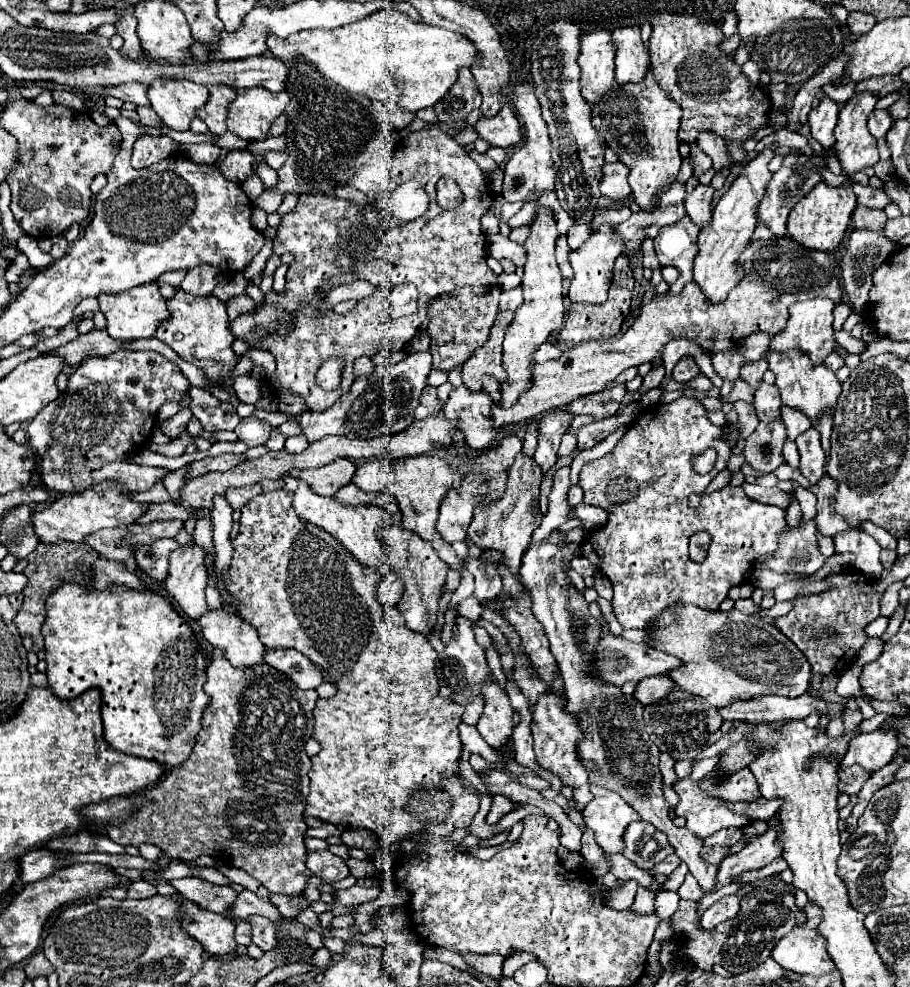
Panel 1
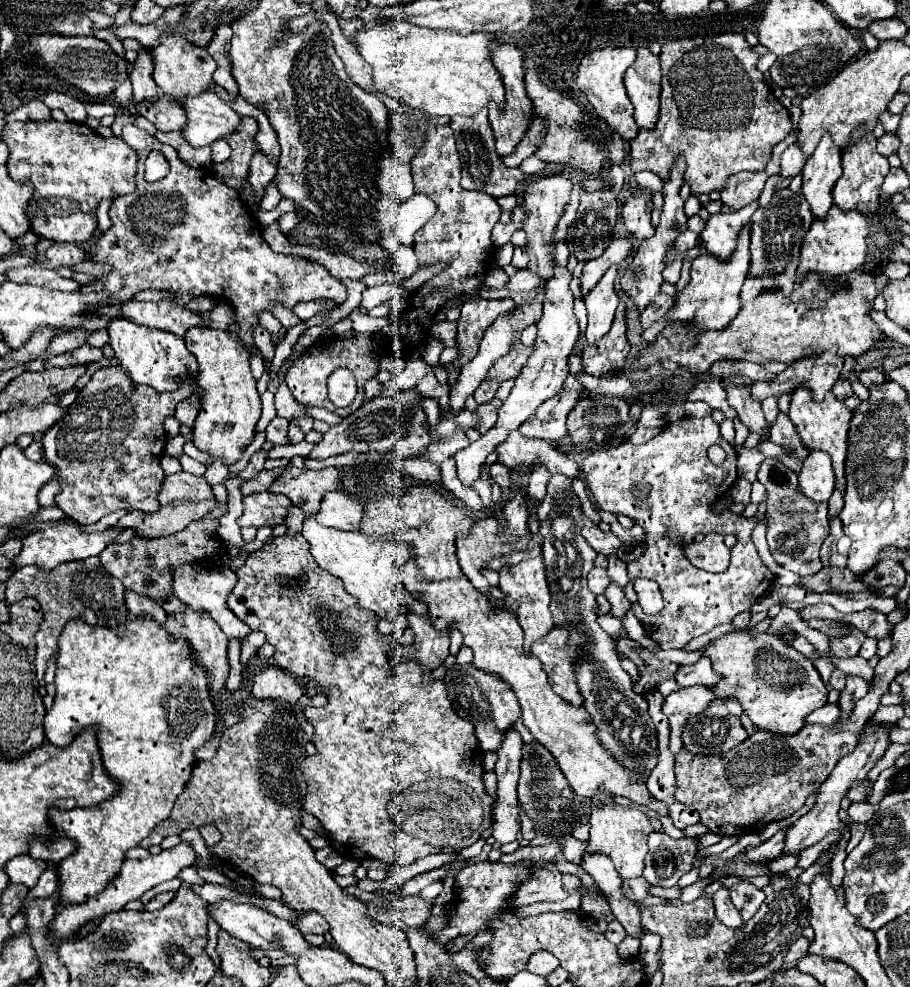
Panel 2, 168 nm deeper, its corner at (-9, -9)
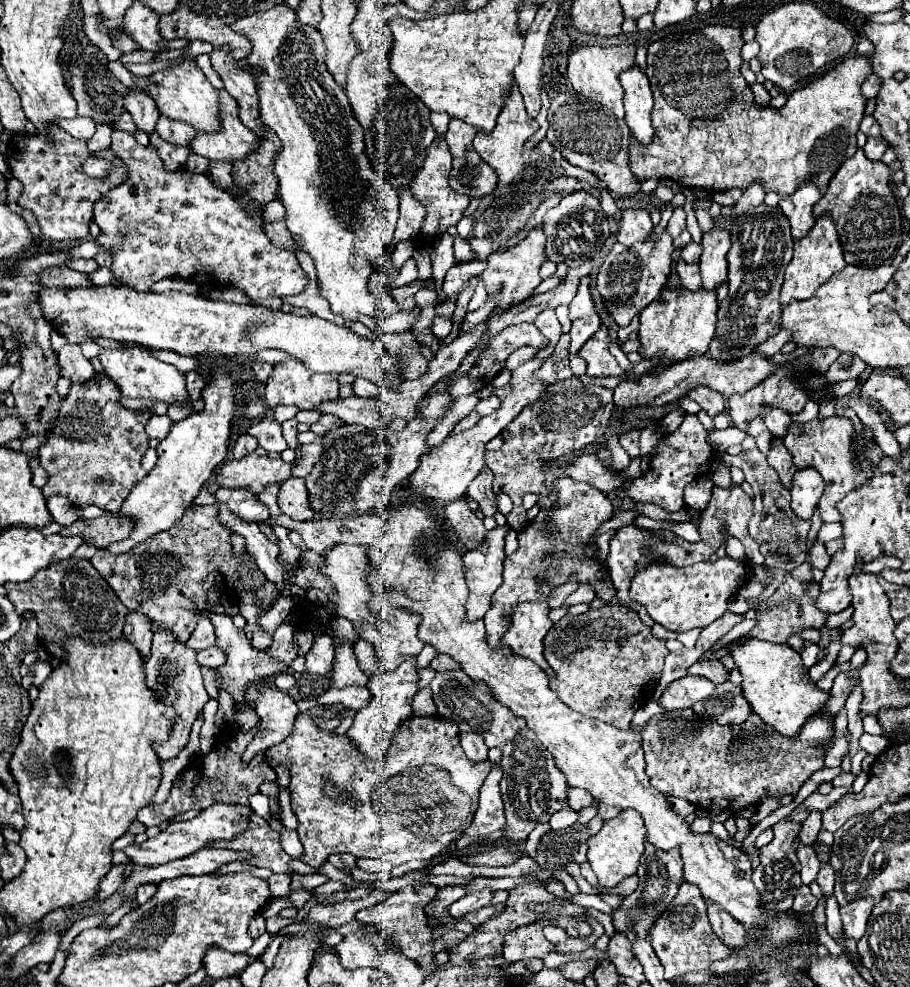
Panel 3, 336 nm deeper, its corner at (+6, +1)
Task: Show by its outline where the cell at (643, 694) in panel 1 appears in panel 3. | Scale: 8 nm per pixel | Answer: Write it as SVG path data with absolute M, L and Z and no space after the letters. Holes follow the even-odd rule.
M685 675L677 681L673 681L665 693L659 699L659 705L663 705L667 711L687 709L693 707L697 701L707 699L715 689L715 683L711 683L705 677L699 675Z

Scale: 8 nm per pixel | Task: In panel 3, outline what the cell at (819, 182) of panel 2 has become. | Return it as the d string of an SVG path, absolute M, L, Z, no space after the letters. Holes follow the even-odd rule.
M805 183L801 185L801 189L797 189L797 193L787 199L781 199L781 211L789 219L791 235L795 241L803 239L815 225L813 205L819 201L819 197L821 193L817 193L817 187Z

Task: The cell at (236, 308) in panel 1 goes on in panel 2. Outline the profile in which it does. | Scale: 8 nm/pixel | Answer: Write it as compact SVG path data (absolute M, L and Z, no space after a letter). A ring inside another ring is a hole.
M262 325L252 327L252 339L254 339L254 345L262 351L262 359L272 359L274 357L272 335L270 335L268 329L264 329Z

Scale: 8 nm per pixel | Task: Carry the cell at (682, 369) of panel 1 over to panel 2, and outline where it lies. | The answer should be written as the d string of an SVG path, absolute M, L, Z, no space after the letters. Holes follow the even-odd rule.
M710 379L710 381L698 381L694 385L694 389L688 393L688 399L690 401L706 401L712 409L720 409L728 419L734 419L736 417L736 411L730 409L728 401L726 401L726 391L722 387L720 381L716 379Z

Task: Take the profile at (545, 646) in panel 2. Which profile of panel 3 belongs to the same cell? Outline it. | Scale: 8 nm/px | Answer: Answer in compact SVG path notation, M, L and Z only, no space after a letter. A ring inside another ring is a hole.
M607 603L599 609L591 609L583 615L571 617L571 621L569 615L565 615L561 623L553 625L553 629L545 635L545 659L557 675L549 681L557 697L571 709L583 713L585 717L605 721L617 729L629 729L635 711L649 701L651 689L661 679L663 661L667 653L669 651L665 647L665 639L653 637L651 627L639 619L637 611L621 603Z

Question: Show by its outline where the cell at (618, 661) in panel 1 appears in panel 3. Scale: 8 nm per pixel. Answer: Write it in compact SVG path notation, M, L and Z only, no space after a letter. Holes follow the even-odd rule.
M701 659L693 667L689 667L689 673L701 675L701 677L713 681L713 683L725 683L725 681L729 681L729 671L717 659Z

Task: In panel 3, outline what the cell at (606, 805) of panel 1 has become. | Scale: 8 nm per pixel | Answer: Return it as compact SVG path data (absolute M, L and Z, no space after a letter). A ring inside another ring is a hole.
M621 811L615 819L609 819L603 823L603 829L589 839L589 865L595 871L599 885L603 889L613 889L617 887L623 879L631 877L637 873L639 859L645 851L645 839L647 839L647 829L643 825L643 817L637 811Z

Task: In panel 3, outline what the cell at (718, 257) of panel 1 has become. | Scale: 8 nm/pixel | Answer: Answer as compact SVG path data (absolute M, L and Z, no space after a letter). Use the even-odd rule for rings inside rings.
M665 287L665 293L661 293L661 301L653 301L653 305L647 305L645 311L641 311L639 317L639 355L643 359L659 357L659 365L673 365L679 361L685 361L691 357L691 353L705 355L707 345L713 339L715 323L717 323L717 295L715 291L687 291L681 289L669 289Z

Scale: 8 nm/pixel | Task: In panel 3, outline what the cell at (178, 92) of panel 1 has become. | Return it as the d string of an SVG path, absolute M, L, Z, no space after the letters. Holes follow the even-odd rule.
M221 89L221 109L225 109L221 133L217 133L217 137L201 137L201 133L197 133L193 151L213 161L243 161L259 147L259 139L239 121L239 105L225 89Z

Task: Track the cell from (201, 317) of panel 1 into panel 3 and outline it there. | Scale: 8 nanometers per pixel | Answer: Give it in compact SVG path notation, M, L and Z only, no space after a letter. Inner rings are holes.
M213 369L209 383L203 389L203 411L189 415L187 419L173 423L169 435L159 443L157 453L159 461L145 479L133 485L131 493L123 501L119 515L127 517L133 523L133 531L125 541L117 541L109 545L107 551L113 555L121 555L129 551L133 545L153 537L159 531L171 529L185 513L185 509L193 503L199 489L211 477L217 465L223 463L227 457L227 445L231 435L231 421L237 413L237 405L233 403L233 381L231 377L221 371Z

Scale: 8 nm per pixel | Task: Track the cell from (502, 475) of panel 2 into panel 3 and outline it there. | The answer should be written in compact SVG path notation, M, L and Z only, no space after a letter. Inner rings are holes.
M577 375L565 381L557 381L555 385L549 385L537 401L527 405L515 421L501 433L505 443L497 451L487 453L487 467L493 471L493 493L505 493L513 499L515 507L521 505L521 497L525 493L549 493L545 489L545 475L541 475L541 467L545 459L561 459L565 455L571 455L589 443L595 443L609 431L609 417L613 413L613 391L599 387L599 385L585 385L579 381Z

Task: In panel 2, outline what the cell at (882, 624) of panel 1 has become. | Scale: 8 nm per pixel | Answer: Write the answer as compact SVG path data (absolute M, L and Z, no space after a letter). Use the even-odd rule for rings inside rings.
M868 637L866 643L864 643L862 649L860 649L860 657L864 657L866 661L870 661L872 657L876 657L876 653L878 653L878 639Z

